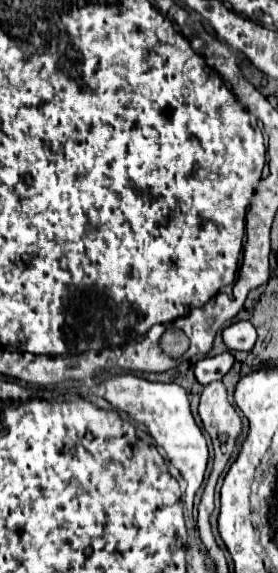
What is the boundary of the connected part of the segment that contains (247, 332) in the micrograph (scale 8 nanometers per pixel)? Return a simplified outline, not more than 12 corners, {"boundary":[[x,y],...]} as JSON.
{"boundary":[[241,320],[223,330],[229,350],[251,350],[257,332]]}

